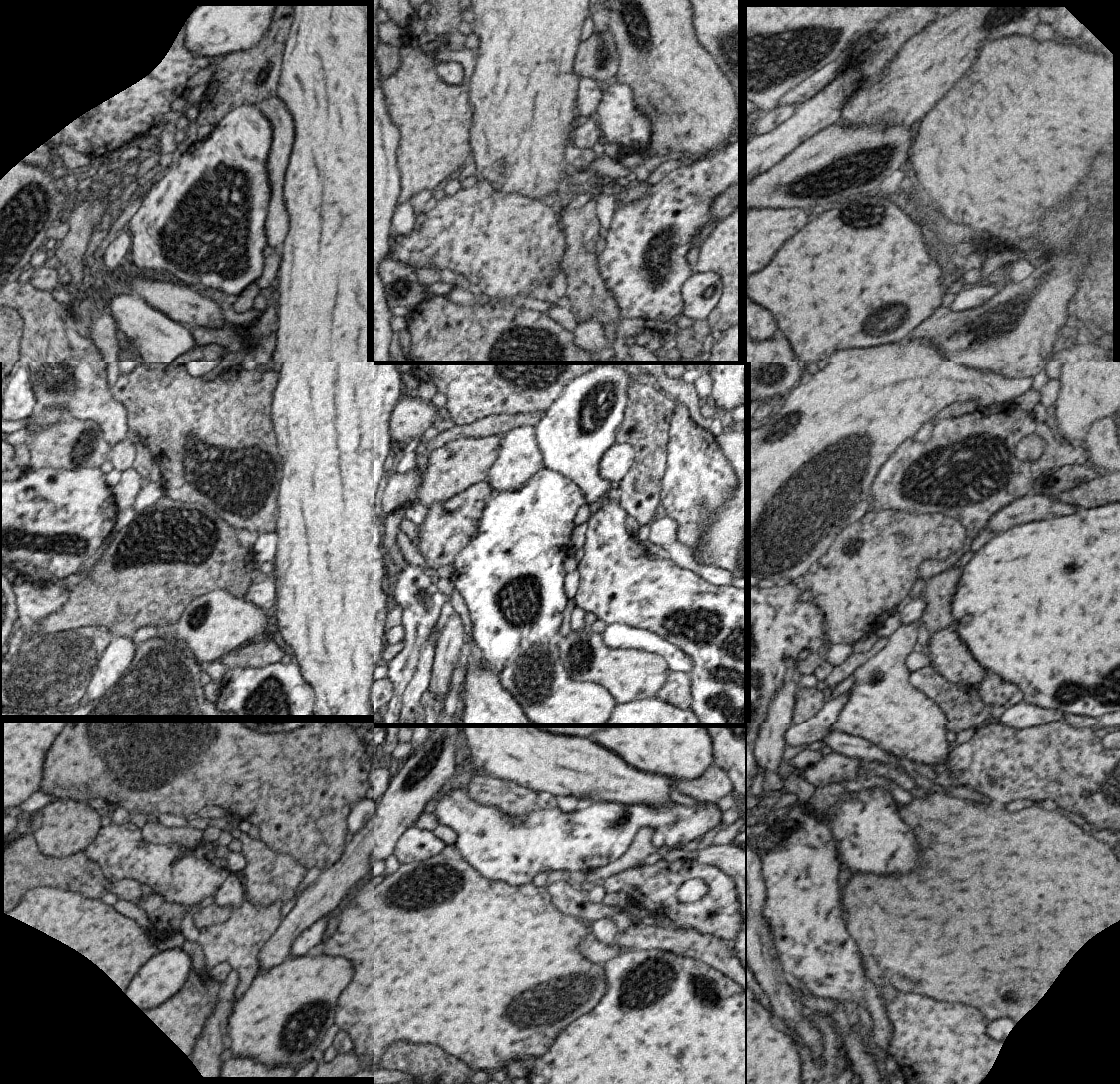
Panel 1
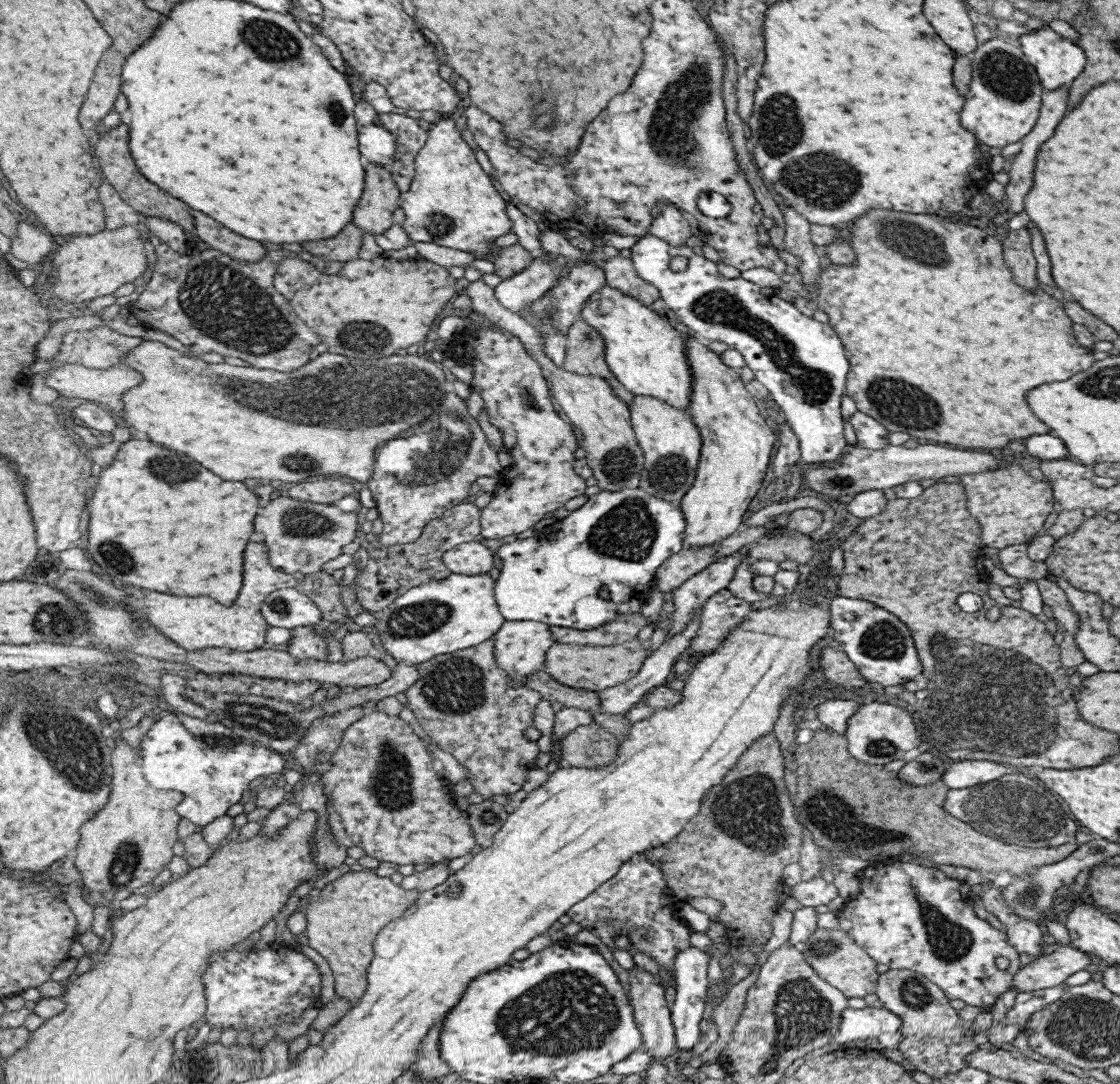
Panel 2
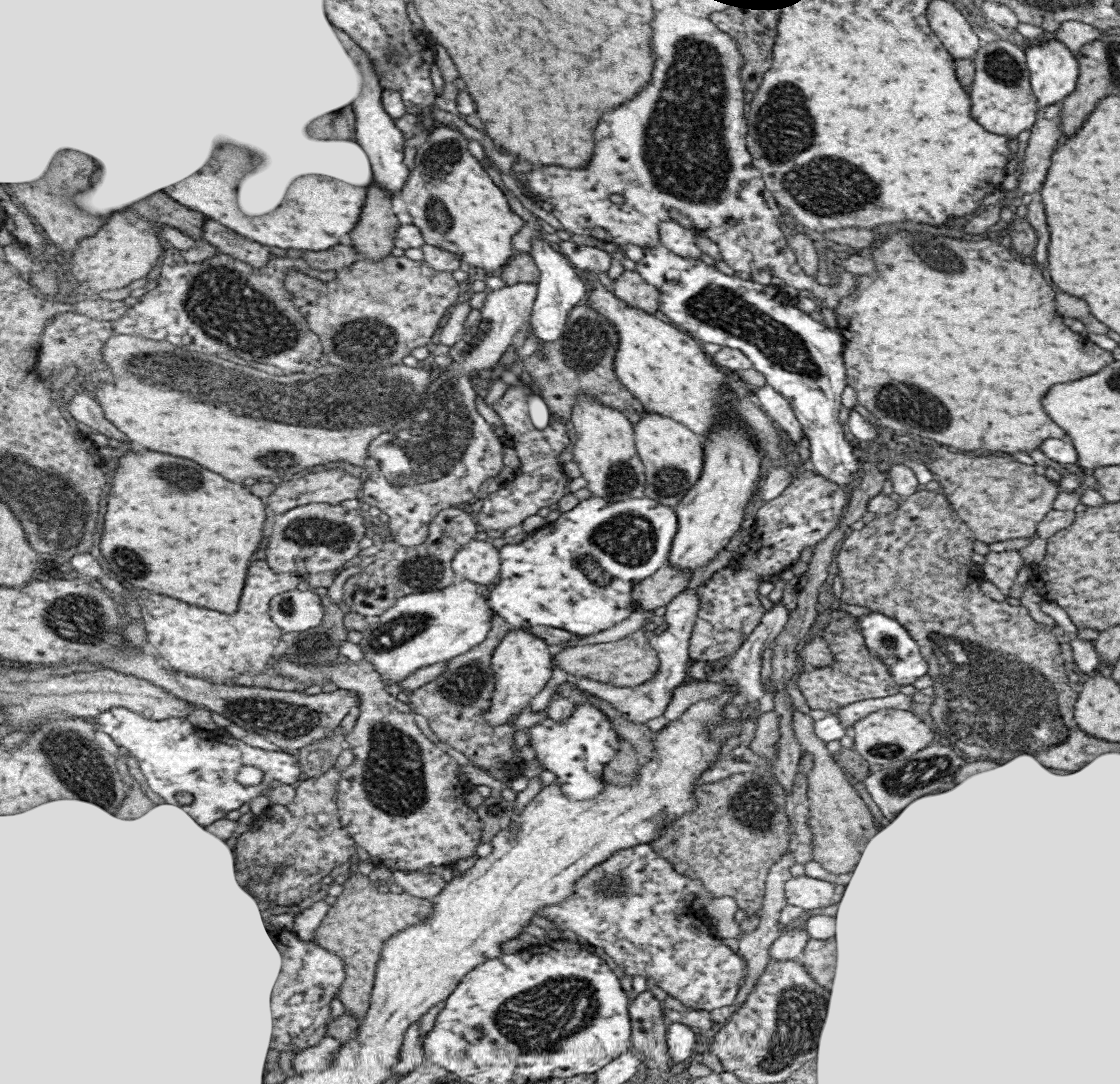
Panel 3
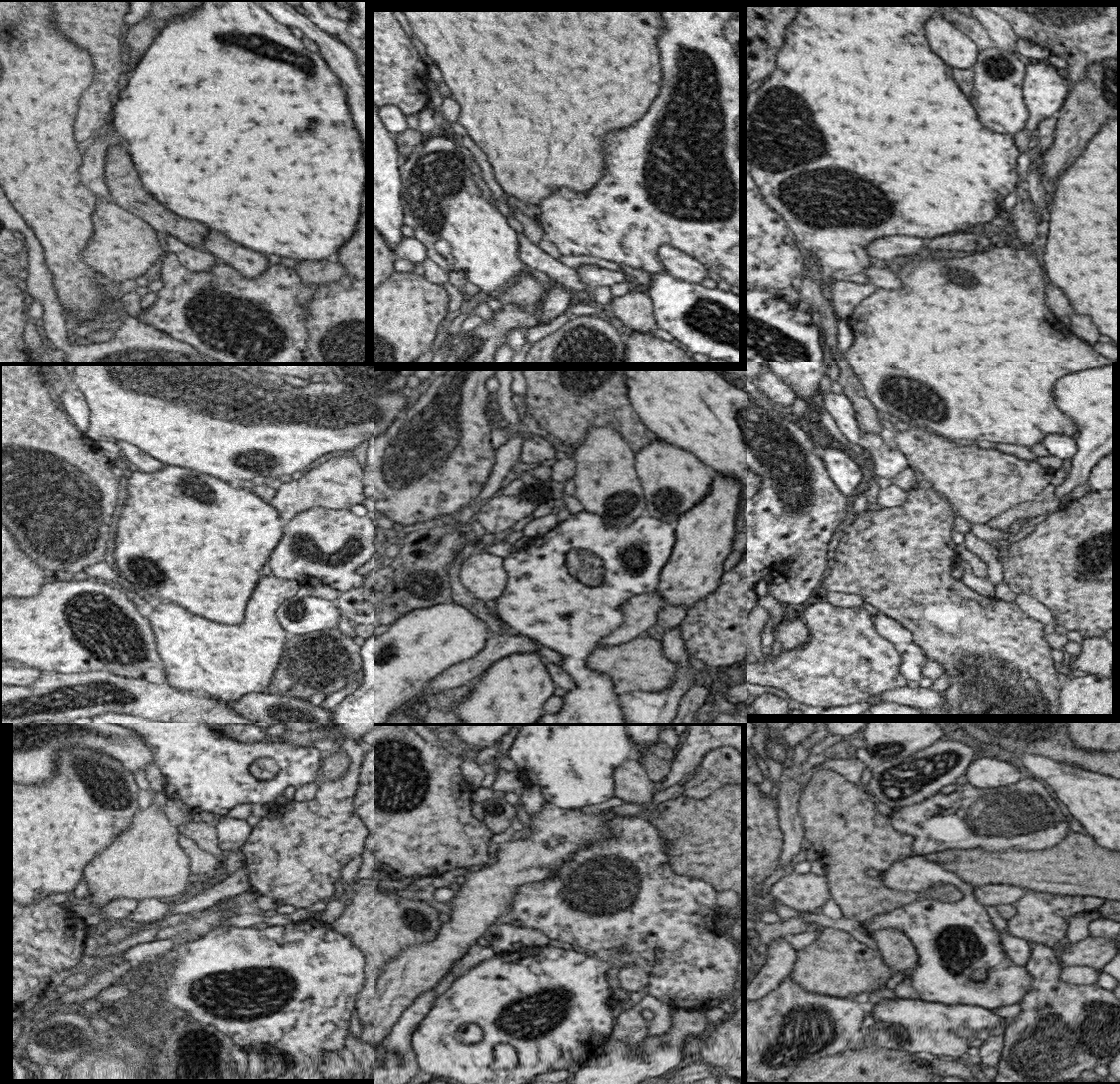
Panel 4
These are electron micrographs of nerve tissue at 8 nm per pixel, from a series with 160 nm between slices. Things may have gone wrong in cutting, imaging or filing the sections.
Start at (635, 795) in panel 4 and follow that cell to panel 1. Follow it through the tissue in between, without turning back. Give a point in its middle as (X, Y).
(410, 418)

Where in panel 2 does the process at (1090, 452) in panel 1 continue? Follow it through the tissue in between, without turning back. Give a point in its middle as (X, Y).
(119, 213)

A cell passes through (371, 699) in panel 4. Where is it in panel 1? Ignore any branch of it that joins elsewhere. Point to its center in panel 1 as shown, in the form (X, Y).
(582, 422)

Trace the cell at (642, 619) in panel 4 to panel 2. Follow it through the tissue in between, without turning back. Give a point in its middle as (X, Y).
(687, 562)

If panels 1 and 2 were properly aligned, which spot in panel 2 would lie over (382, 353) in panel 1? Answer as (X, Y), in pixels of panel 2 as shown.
(544, 794)

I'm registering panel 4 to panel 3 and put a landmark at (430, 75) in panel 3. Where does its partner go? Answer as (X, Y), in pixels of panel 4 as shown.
(422, 87)

